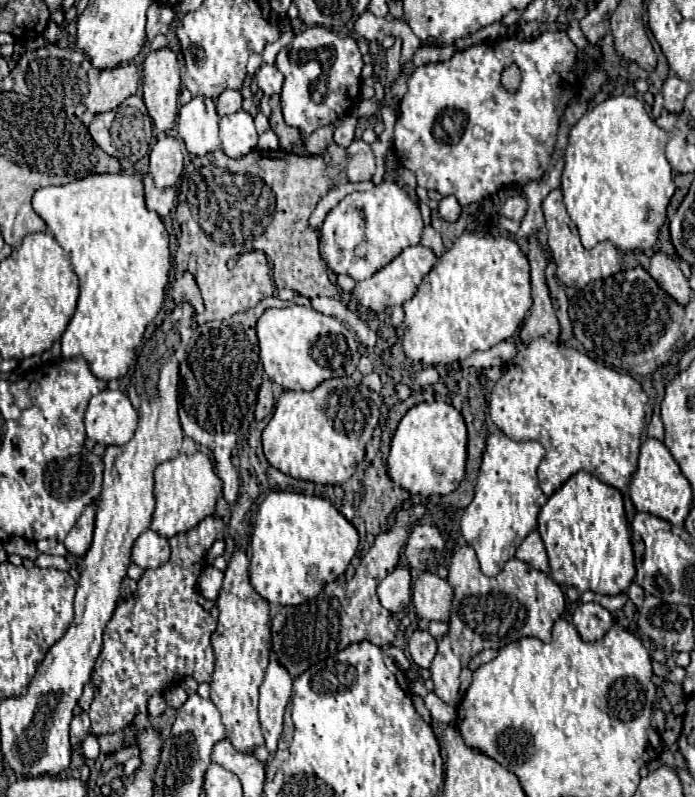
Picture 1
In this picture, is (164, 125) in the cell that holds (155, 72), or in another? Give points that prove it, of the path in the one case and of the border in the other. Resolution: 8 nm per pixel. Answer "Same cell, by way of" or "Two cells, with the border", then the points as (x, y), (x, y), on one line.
Same cell, by way of (160, 99)

